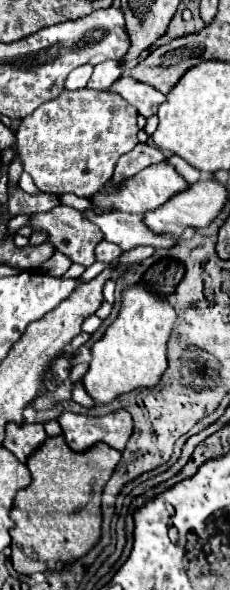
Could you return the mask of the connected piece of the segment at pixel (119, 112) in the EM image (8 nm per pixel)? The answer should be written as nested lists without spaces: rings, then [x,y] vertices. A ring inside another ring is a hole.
[[[88,87],[62,91],[54,101],[40,105],[34,113],[24,117],[16,131],[24,171],[32,175],[36,187],[44,193],[74,193],[80,197],[92,197],[112,177],[118,159],[138,145],[136,115],[138,113],[132,105],[110,91],[94,91]]]

